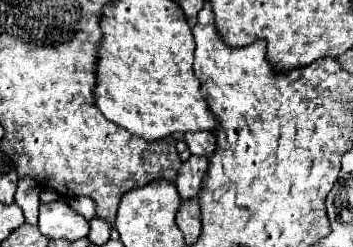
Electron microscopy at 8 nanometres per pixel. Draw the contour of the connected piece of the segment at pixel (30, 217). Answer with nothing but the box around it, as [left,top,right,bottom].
[16,178,40,224]

